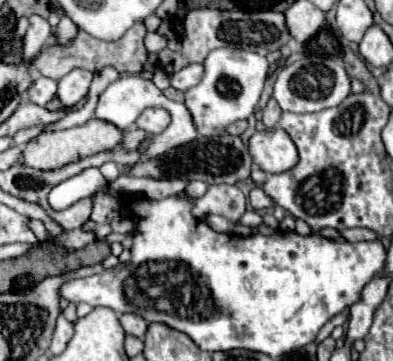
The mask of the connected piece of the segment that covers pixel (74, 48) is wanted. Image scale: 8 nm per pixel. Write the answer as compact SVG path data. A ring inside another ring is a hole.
M135 23L121 39L117 41L101 41L101 39L93 39L89 33L85 31L79 31L77 39L69 45L69 47L55 47L55 45L49 45L49 47L43 47L41 55L37 57L37 69L41 75L49 77L49 79L55 79L59 81L63 75L67 75L69 71L81 67L81 69L87 69L91 73L99 73L103 67L113 67L117 69L119 73L139 73L143 69L143 63L147 61L147 49L143 45L143 39L145 39L145 25L143 23Z

